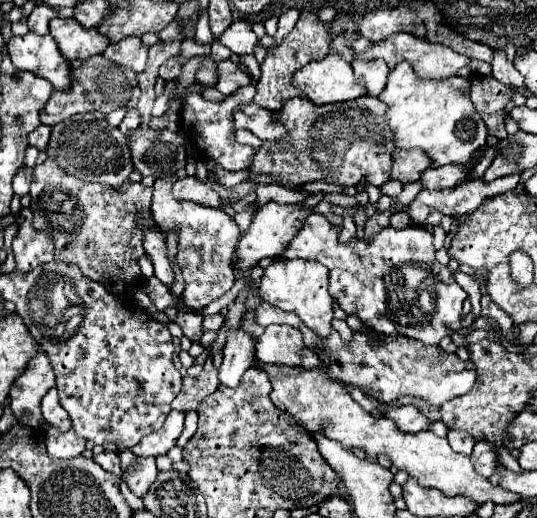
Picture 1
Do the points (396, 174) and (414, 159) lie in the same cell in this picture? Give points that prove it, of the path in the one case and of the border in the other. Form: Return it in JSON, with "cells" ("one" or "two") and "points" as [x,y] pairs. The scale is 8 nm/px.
{"cells":"one","points":[[402,166]]}

